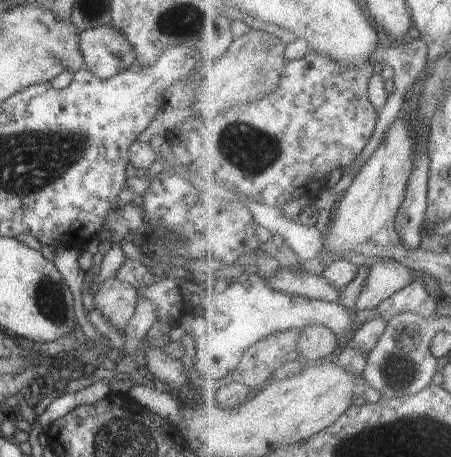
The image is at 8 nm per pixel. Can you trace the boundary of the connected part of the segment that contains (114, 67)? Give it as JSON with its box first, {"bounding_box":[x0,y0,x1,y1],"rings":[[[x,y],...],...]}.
{"bounding_box":[78,25,136,79],"rings":[[[111,25],[81,31],[78,38],[86,69],[99,79],[112,78],[136,64],[131,44]]]}

